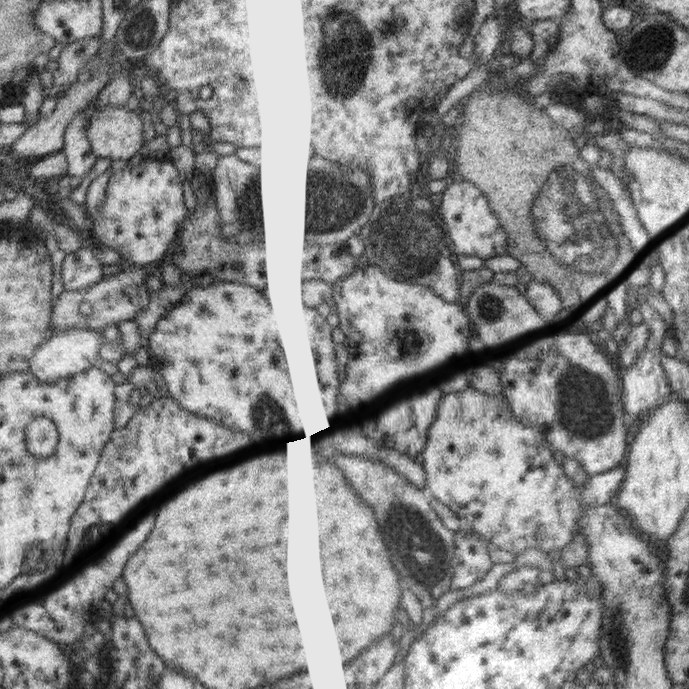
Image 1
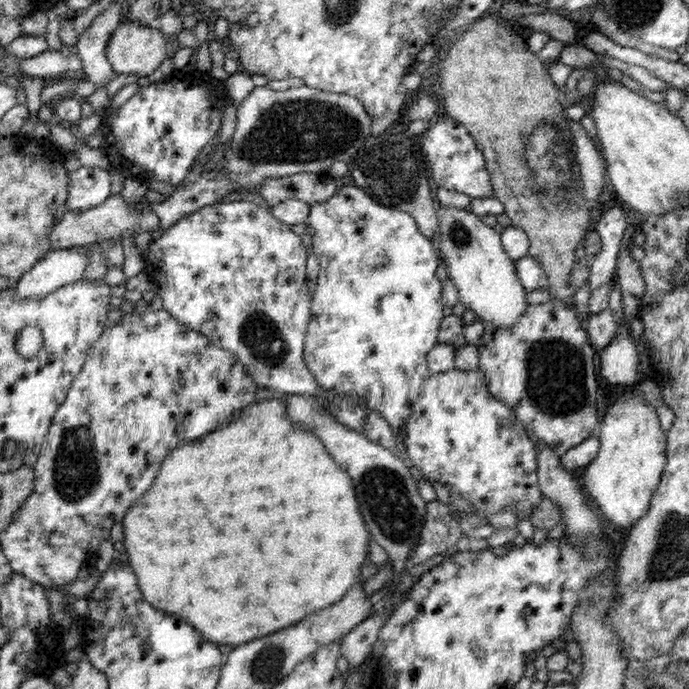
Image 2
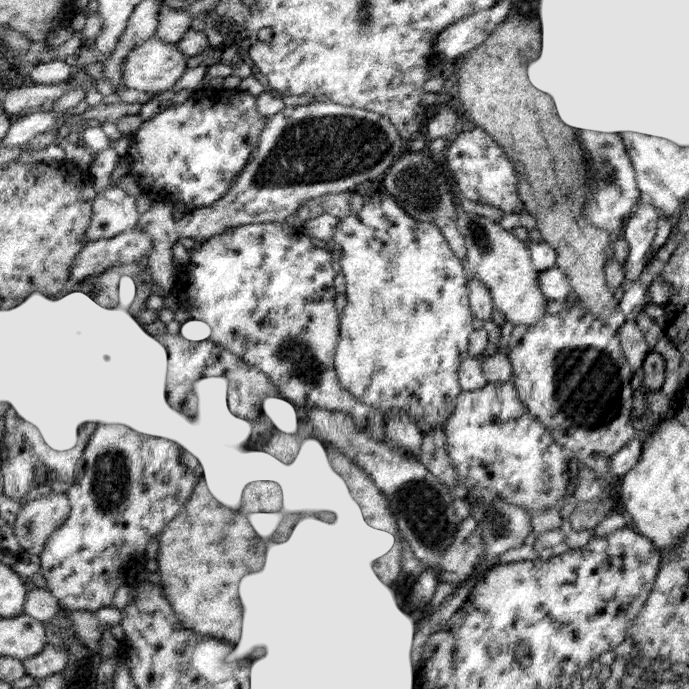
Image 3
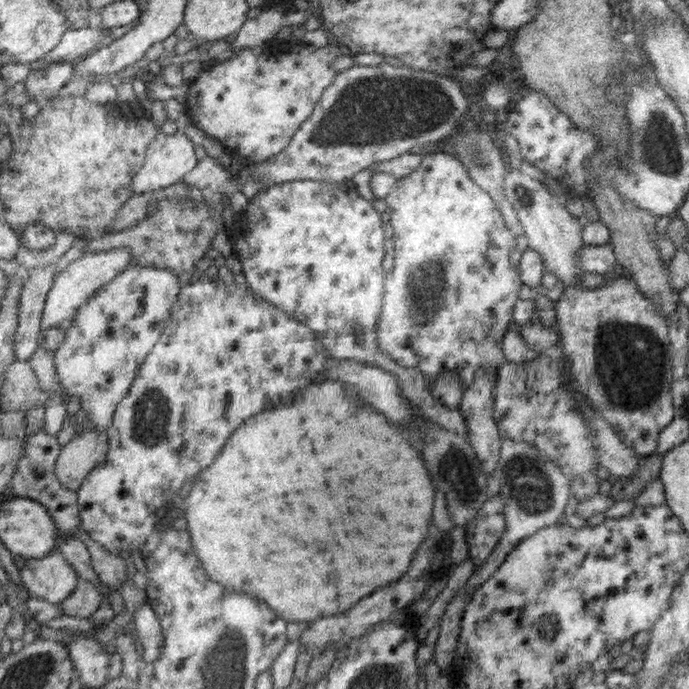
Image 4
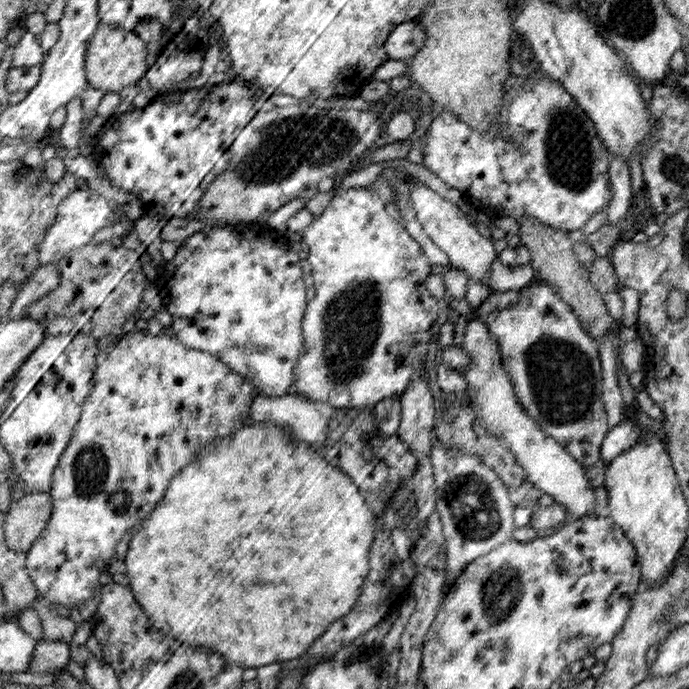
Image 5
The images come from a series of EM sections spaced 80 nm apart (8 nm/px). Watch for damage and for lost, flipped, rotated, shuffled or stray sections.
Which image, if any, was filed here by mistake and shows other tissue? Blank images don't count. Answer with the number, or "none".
none

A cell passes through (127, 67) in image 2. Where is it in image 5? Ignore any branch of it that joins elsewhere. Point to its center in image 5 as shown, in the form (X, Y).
(116, 59)

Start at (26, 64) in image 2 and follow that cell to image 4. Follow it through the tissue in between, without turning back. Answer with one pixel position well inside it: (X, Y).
(77, 44)

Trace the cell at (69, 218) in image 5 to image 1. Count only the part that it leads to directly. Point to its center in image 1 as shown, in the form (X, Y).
(80, 269)

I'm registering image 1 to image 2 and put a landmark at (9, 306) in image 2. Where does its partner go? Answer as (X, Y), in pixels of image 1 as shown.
(15, 401)

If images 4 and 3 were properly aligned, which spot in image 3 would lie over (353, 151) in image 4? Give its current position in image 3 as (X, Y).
(295, 193)

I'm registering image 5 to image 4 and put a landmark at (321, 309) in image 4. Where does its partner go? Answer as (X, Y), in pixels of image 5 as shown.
(250, 352)

